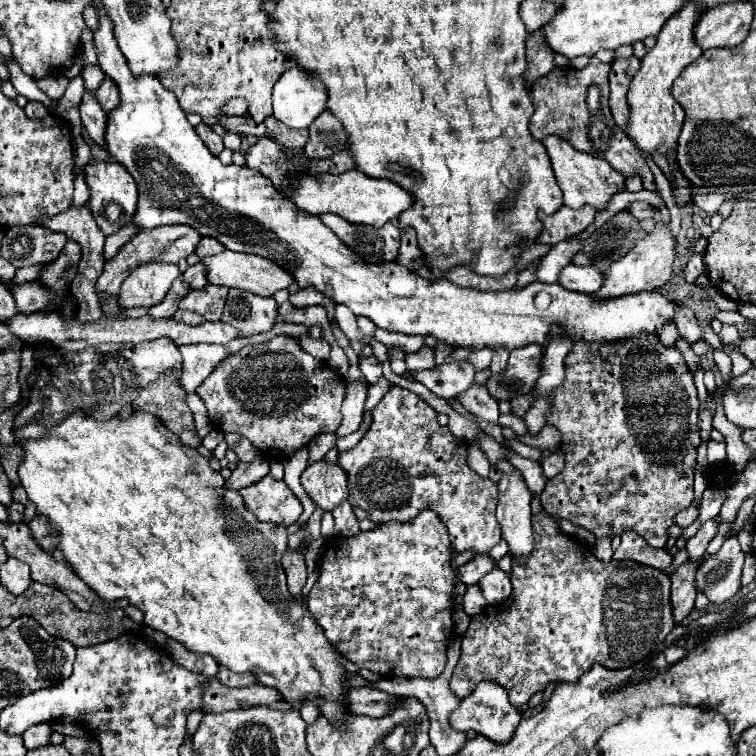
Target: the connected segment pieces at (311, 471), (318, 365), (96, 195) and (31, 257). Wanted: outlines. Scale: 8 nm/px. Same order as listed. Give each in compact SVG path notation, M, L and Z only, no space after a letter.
M325 459L311 463L301 473L301 485L323 511L333 511L343 499L347 499L345 471L337 463Z
M277 335L261 345L247 345L239 353L225 357L215 371L197 387L197 395L205 401L215 429L223 433L245 435L259 453L269 461L283 461L297 449L307 447L321 433L335 433L341 425L341 401L345 379L325 361L311 357L301 349L297 337Z
M99 161L99 163L89 163L87 169L87 183L91 189L91 199L89 205L93 209L93 217L99 225L99 229L103 231L105 237L115 235L121 227L125 227L127 223L133 221L133 215L137 211L137 185L135 179L129 175L129 171L125 171L125 167L121 167L121 163L117 161Z
M41 225L11 227L3 237L1 257L19 267L47 265L57 259L67 237Z

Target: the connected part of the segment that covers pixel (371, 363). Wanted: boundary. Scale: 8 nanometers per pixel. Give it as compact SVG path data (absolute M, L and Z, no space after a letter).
M371 355L371 357L359 357L359 371L367 379L367 383L375 383L381 377L381 363Z

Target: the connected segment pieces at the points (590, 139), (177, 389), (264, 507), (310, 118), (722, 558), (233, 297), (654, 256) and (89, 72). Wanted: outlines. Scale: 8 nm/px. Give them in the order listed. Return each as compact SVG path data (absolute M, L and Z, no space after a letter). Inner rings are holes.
M591 57L589 65L585 69L555 67L549 75L537 79L531 87L531 99L533 99L535 113L531 117L529 131L539 141L545 139L547 135L559 135L559 137L567 139L575 149L609 161L623 175L641 175L643 187L649 191L657 191L655 183L653 183L653 175L651 175L647 163L641 159L639 149L623 131L619 131L619 127L615 125L615 121L611 117L609 103L607 103L607 99L609 99L609 79L607 79L609 69L611 69L611 65L601 63L595 57ZM589 87L599 87L599 91L601 91L601 101L599 101L597 111L591 111L591 107L587 105Z
M165 373L161 375L161 379L157 379L157 383L141 389L137 399L133 401L133 409L143 409L159 417L189 447L197 449L203 443L197 437L193 413L185 401L181 381L173 373Z
M269 475L239 493L259 521L273 521L277 525L291 527L303 513L299 497L285 485L285 481L275 481Z
M287 69L273 87L273 115L287 127L309 127L323 111L329 95L311 71Z
M731 535L715 555L709 555L707 561L699 565L697 571L697 589L701 589L709 601L723 603L731 599L741 581L745 553L741 551L737 535Z
M229 289L221 321L233 325L239 331L239 337L251 337L271 331L277 315L273 297L257 297L249 291Z
M659 221L655 223L653 231L647 233L641 241L635 243L635 247L621 259L613 261L605 273L603 273L603 285L595 295L599 299L615 299L621 295L635 295L641 291L657 291L661 289L673 275L673 263L677 257L677 241L673 237L673 231L667 223Z
M85 65L81 75L85 79L85 89L87 91L97 91L97 87L101 85L101 81L105 79L105 73L97 65Z

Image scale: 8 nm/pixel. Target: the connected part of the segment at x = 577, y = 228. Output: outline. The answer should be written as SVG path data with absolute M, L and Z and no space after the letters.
M563 205L553 215L545 215L543 211L539 211L539 221L543 223L543 231L539 233L537 241L555 245L575 233L581 233L585 227L593 223L593 219L595 219L595 211L589 205L581 209L567 209Z

